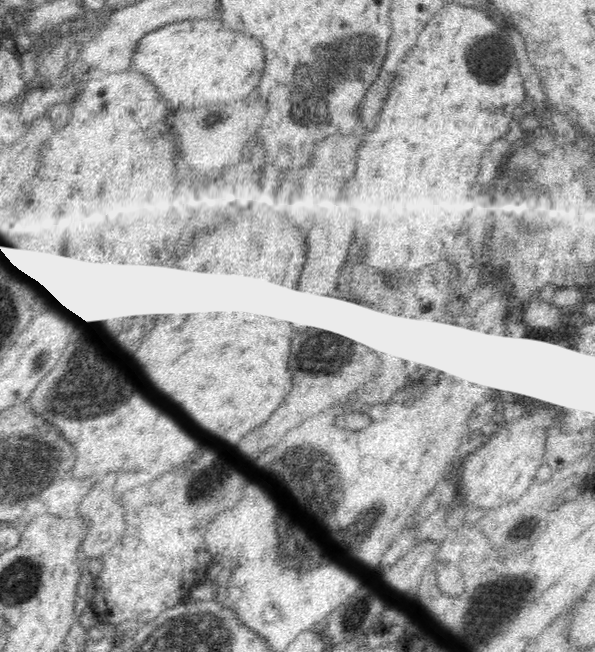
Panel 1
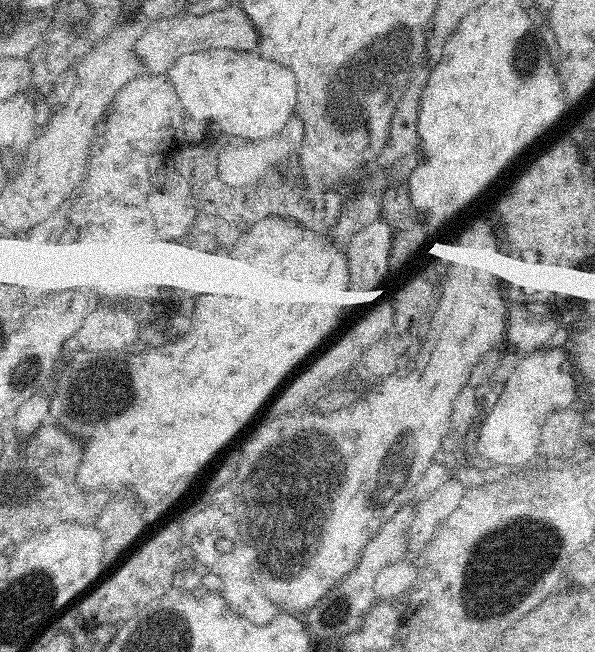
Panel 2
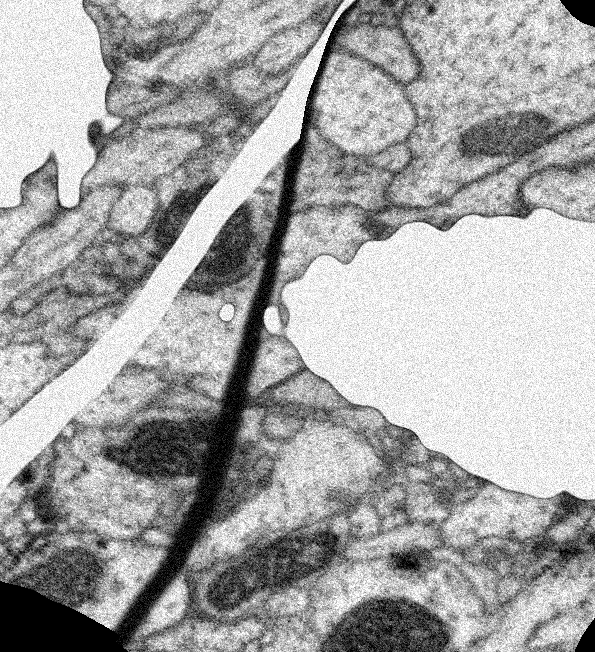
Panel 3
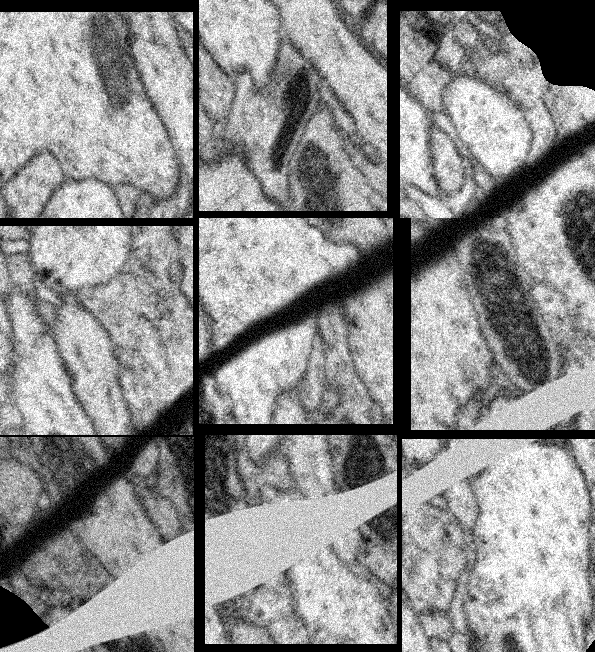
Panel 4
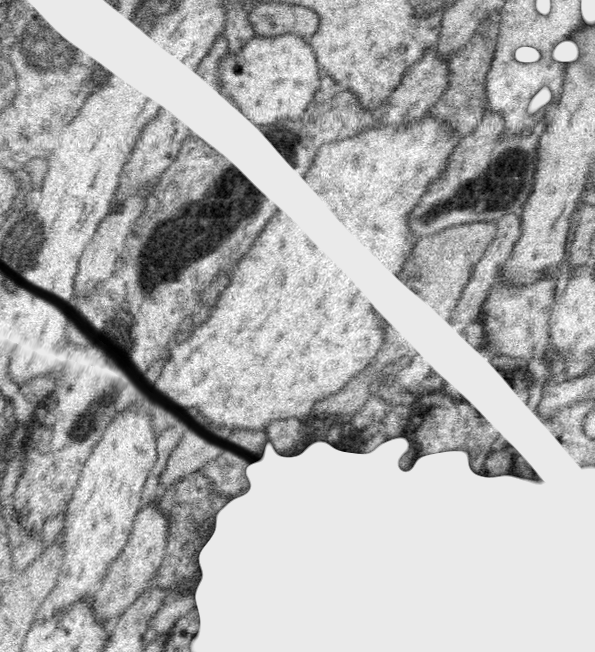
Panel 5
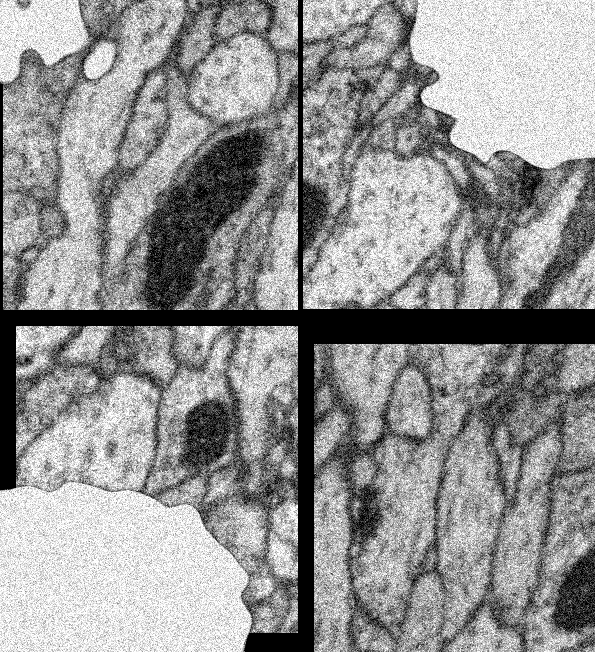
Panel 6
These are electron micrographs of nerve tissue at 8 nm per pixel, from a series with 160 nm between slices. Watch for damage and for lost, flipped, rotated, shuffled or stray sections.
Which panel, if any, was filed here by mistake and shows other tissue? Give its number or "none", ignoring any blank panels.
none

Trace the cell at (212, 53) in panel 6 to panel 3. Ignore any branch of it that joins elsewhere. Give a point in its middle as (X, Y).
(359, 108)

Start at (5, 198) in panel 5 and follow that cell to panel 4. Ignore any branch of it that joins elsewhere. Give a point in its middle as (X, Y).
(10, 489)

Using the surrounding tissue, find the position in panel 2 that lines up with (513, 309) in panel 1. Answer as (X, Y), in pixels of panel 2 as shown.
(487, 321)

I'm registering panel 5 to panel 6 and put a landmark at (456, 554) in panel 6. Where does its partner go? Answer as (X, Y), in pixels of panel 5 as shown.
(108, 490)

